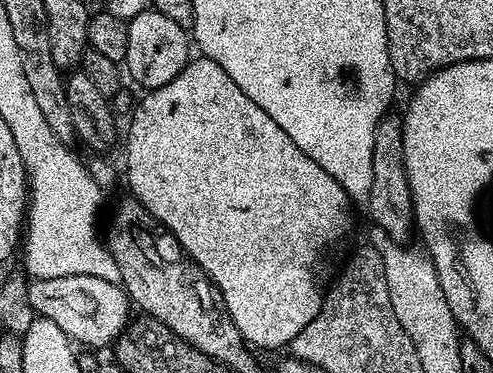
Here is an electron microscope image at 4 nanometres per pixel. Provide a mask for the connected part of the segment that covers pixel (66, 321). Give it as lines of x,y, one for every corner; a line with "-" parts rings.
70,275
31,279
26,288
27,300
36,316
53,321
72,341
84,343
82,346
87,349
110,348
133,315
133,304
126,290
119,283
110,283
101,277

